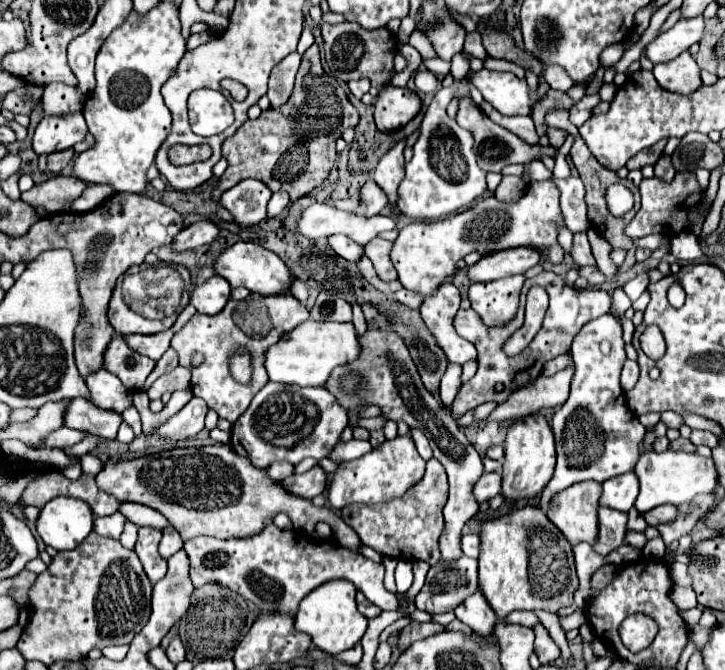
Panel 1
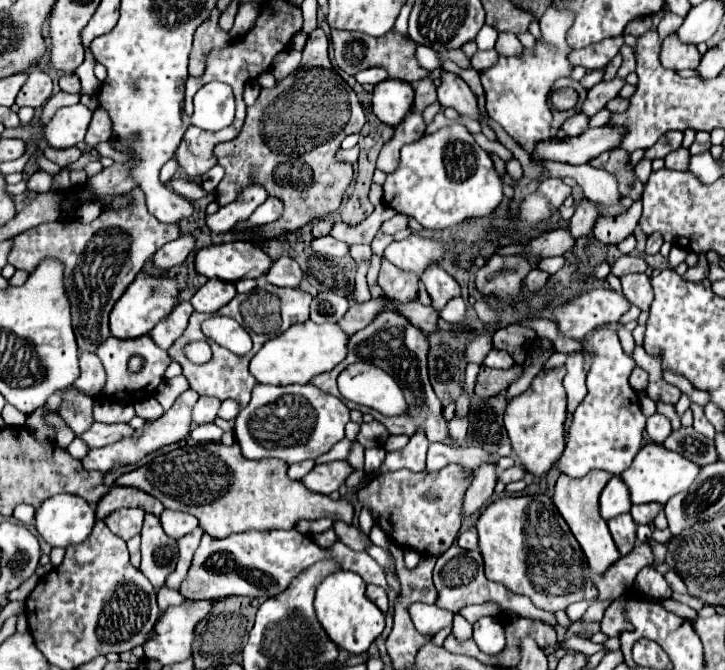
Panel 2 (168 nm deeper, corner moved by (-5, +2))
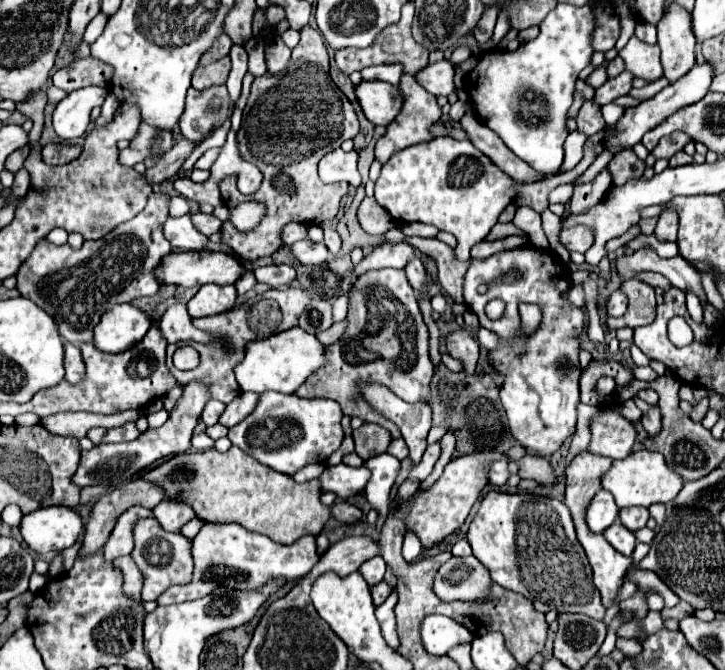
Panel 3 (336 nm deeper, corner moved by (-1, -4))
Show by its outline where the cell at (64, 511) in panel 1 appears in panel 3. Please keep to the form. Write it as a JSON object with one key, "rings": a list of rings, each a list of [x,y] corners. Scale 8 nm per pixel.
{"rings":[[[66,506],[40,508],[22,518],[20,534],[28,548],[38,554],[62,552],[70,548],[82,534],[84,524],[80,514]]]}

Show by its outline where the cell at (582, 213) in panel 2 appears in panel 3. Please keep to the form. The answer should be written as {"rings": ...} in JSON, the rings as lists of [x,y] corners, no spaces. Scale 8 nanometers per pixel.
{"rings":[[[604,168],[592,182],[576,182],[574,184],[574,196],[570,200],[570,212],[572,214],[582,214],[610,190],[612,178],[610,172]]]}

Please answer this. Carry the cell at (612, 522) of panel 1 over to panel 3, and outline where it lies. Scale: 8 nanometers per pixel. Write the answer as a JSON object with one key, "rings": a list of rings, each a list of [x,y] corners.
{"rings":[[[618,520],[602,534],[620,554],[624,556],[632,556],[632,550],[636,546],[636,538],[634,532],[630,532],[626,526],[622,526]]]}

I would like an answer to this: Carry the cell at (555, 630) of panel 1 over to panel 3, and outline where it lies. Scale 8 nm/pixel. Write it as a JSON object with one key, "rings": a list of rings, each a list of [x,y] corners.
{"rings":[[[452,556],[446,564],[440,566],[434,580],[434,592],[444,602],[478,602],[488,598],[490,584],[492,582],[486,566],[482,566],[474,556]]]}

